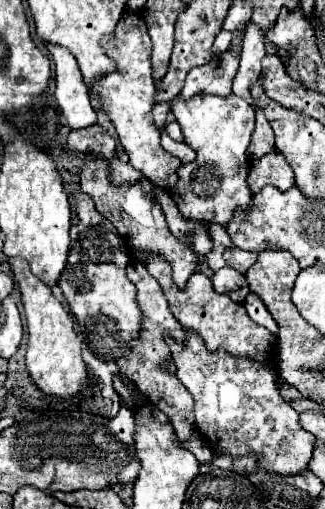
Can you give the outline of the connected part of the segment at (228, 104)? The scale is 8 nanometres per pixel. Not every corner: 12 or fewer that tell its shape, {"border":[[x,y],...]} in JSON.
{"border":[[176,100],[198,154],[170,190],[184,218],[222,226],[252,192],[254,108]]}

